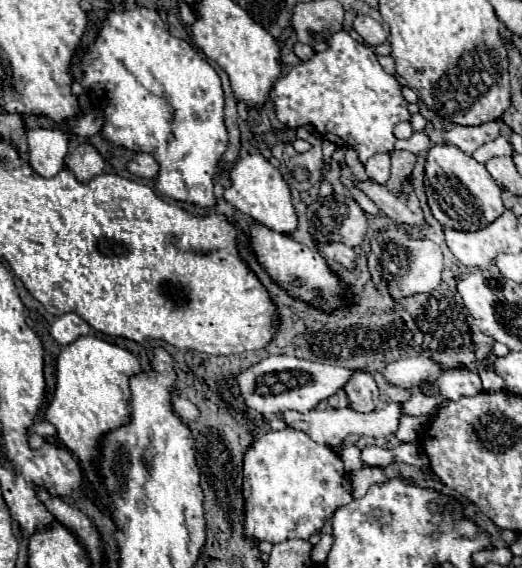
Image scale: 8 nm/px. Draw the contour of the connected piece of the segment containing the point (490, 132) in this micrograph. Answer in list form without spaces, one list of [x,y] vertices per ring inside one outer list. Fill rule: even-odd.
[[[486,122],[480,126],[454,126],[444,132],[446,142],[458,146],[466,154],[474,154],[476,148],[494,140],[496,136],[500,136],[498,122]]]

